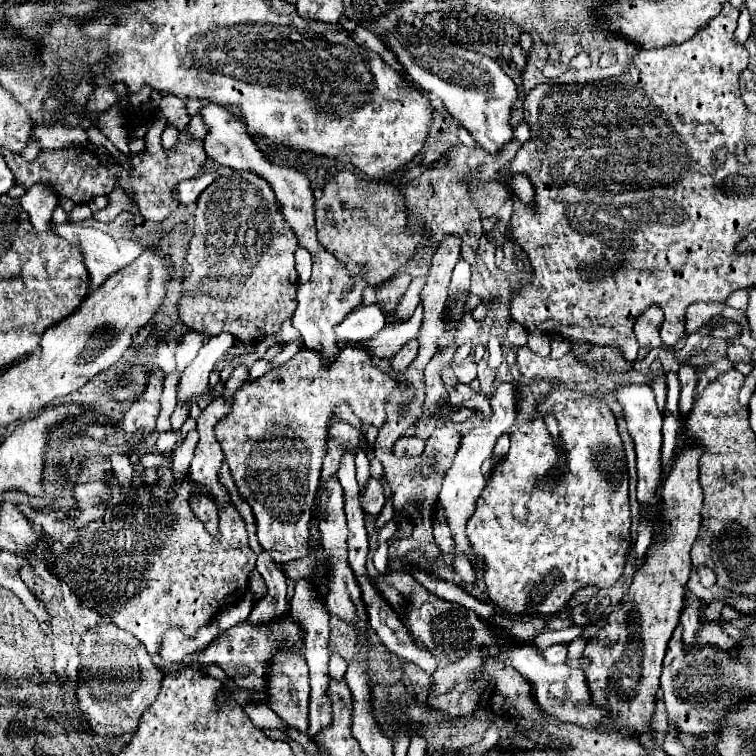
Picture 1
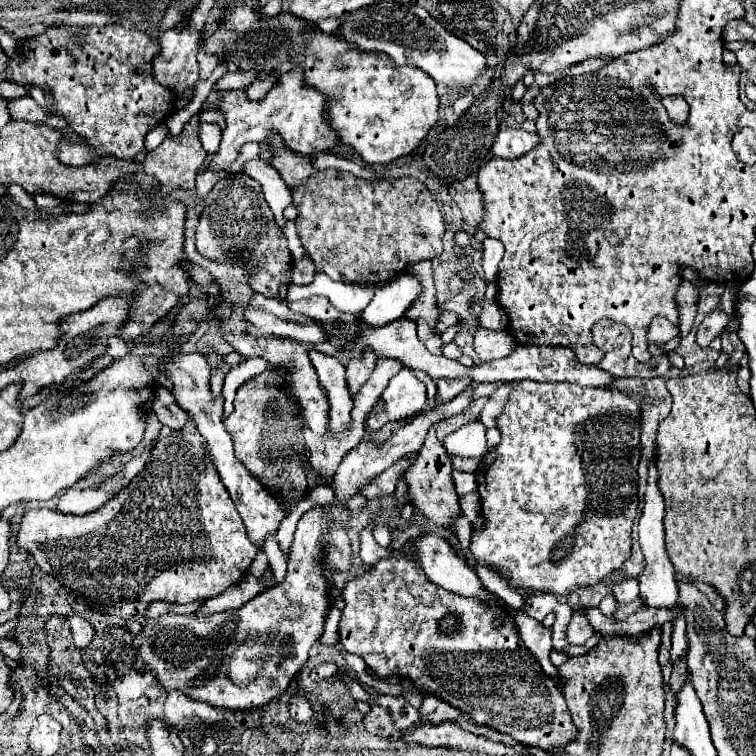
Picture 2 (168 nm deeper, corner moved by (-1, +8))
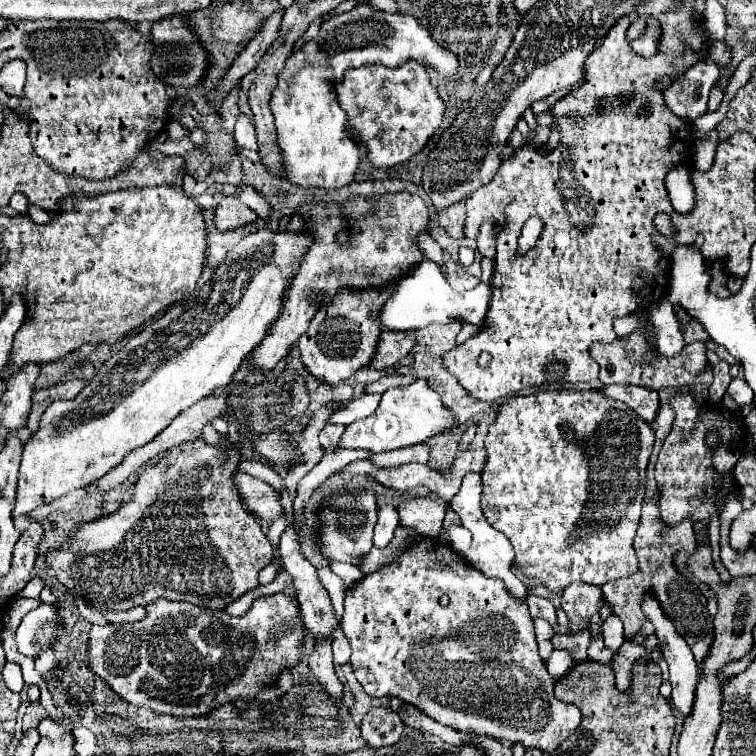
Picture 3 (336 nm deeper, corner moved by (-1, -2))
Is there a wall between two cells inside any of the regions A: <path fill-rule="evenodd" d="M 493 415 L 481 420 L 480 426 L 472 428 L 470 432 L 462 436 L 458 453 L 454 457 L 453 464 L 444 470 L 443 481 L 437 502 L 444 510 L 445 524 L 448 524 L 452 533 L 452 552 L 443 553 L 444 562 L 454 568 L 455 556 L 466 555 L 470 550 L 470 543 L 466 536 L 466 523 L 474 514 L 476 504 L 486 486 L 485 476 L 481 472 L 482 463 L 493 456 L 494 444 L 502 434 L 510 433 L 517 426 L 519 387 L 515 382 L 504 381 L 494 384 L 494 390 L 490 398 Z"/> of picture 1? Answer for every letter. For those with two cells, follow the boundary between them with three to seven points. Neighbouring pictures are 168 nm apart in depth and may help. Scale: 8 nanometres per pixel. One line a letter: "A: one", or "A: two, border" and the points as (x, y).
A: one

